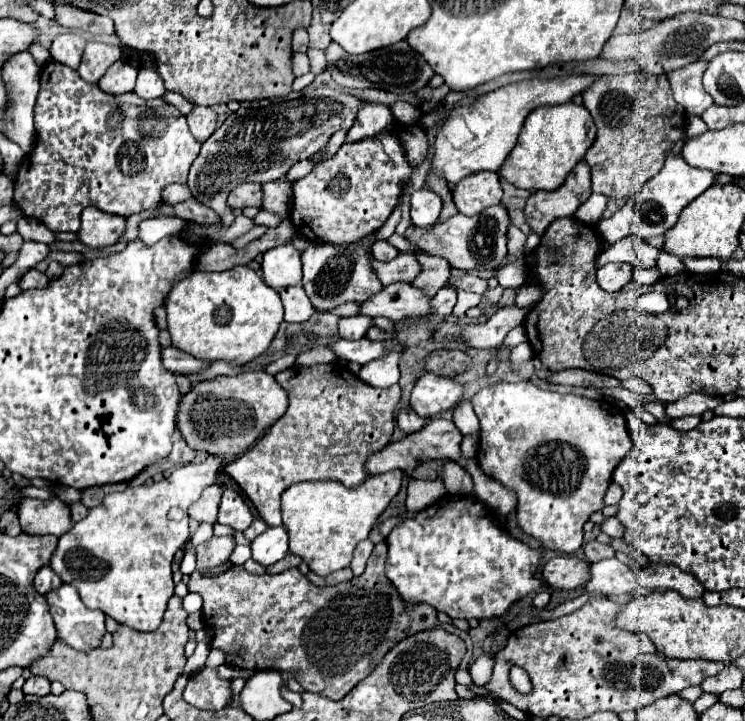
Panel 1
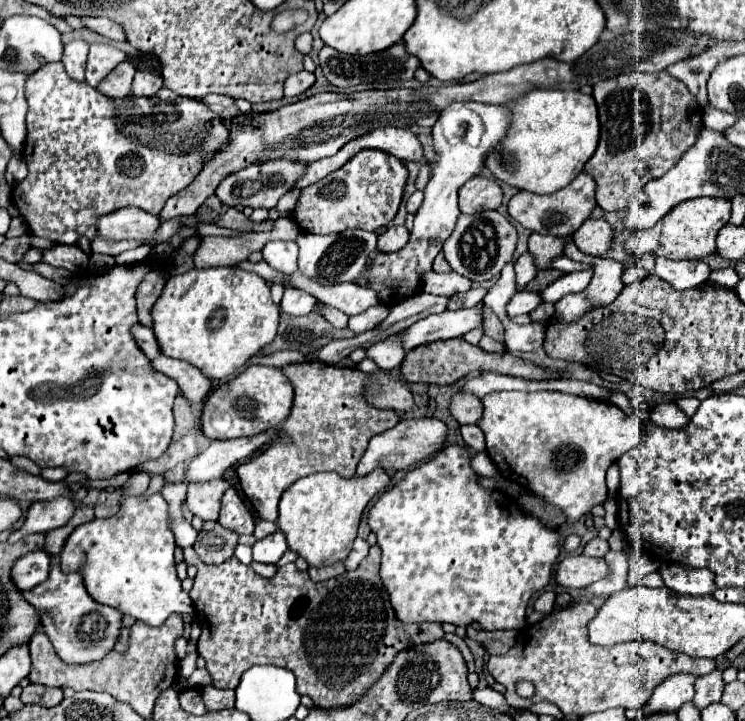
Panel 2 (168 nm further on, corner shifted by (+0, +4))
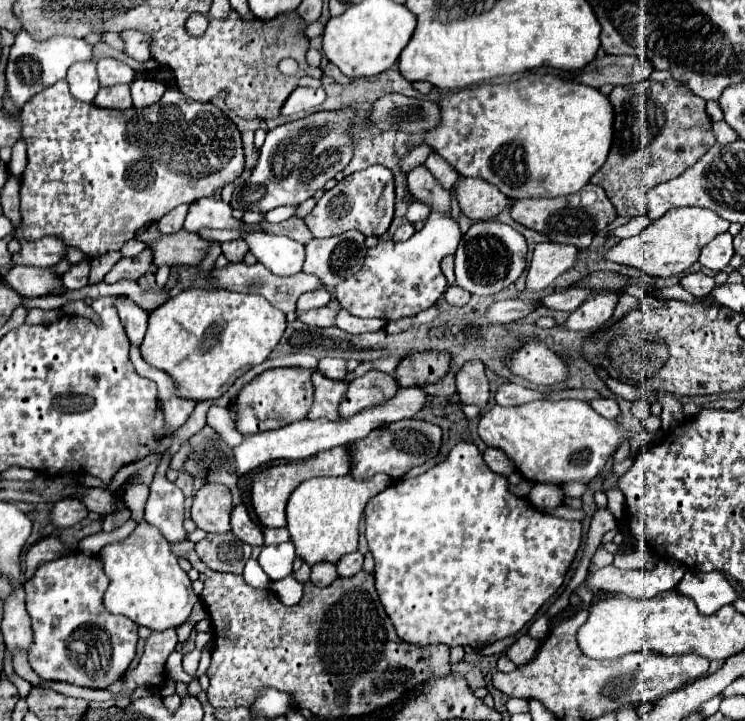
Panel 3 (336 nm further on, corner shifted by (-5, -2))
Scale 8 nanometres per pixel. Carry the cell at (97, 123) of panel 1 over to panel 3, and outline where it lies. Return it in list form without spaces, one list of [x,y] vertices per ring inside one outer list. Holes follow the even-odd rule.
[[[56,81],[52,87],[46,87],[40,95],[34,95],[20,111],[22,119],[22,139],[28,145],[28,165],[22,173],[20,181],[20,213],[22,213],[22,223],[24,223],[24,237],[30,241],[42,239],[46,235],[56,235],[58,239],[64,239],[68,247],[80,249],[88,257],[104,255],[108,251],[118,251],[128,239],[134,237],[134,231],[146,223],[156,223],[160,221],[168,211],[172,211],[180,203],[194,203],[196,199],[202,197],[212,197],[214,189],[222,189],[226,183],[234,181],[242,171],[244,171],[244,147],[240,139],[240,131],[236,125],[212,103],[198,103],[182,95],[178,89],[168,89],[158,103],[154,103],[148,109],[126,109],[124,115],[122,111],[116,109],[100,109],[94,103],[80,103],[74,99],[68,91],[68,83]]]

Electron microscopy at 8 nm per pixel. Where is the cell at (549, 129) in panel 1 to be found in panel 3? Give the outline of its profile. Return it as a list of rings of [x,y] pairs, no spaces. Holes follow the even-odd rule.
[[[528,75],[512,83],[480,85],[438,101],[442,123],[426,133],[426,143],[460,175],[494,183],[510,199],[560,197],[580,191],[602,167],[612,145],[612,105],[598,89],[560,81],[556,75]]]

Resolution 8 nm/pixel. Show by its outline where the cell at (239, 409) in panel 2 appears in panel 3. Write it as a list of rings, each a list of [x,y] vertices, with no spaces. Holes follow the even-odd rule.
[[[288,367],[288,369],[268,369],[254,377],[236,397],[236,411],[234,411],[234,425],[242,435],[252,435],[258,431],[270,431],[294,421],[306,419],[312,407],[312,381],[310,369]]]

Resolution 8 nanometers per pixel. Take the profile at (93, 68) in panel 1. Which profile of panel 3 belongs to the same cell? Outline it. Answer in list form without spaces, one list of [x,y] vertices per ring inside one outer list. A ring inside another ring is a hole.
[[[98,59],[98,79],[100,79],[100,87],[112,87],[118,83],[130,83],[134,81],[134,69],[128,67],[126,63],[118,61],[118,59]]]

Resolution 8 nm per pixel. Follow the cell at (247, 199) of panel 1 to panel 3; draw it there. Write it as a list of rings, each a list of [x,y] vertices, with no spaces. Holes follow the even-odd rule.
[[[320,111],[268,131],[256,169],[232,195],[232,209],[258,211],[264,215],[270,209],[300,205],[310,199],[316,189],[334,179],[334,175],[352,159],[352,137],[348,129],[350,117],[350,111]]]

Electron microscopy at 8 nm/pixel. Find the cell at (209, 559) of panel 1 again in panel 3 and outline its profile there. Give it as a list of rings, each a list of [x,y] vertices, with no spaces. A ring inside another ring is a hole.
[[[232,531],[208,533],[206,539],[196,543],[198,557],[214,571],[242,573],[246,561],[250,559],[252,547],[240,541]]]

